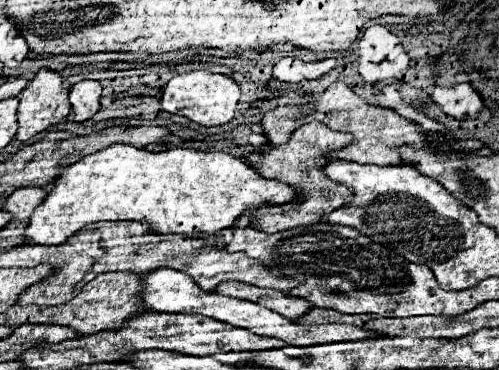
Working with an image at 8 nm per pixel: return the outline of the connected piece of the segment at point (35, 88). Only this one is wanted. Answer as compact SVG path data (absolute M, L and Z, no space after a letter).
M39 69L35 79L19 93L19 131L17 139L27 141L49 125L63 121L71 111L63 77L51 69Z

